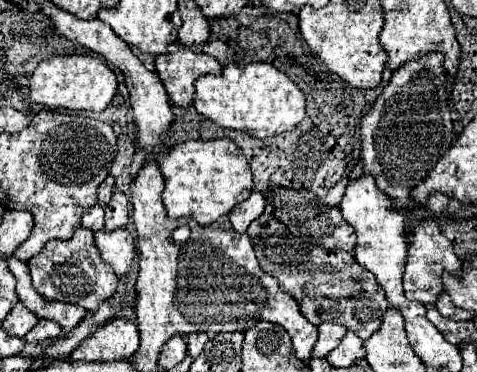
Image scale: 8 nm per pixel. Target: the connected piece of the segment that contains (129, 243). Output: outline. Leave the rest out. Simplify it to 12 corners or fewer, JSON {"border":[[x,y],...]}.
{"border":[[128,230],[94,232],[96,248],[118,276],[130,270]]}

